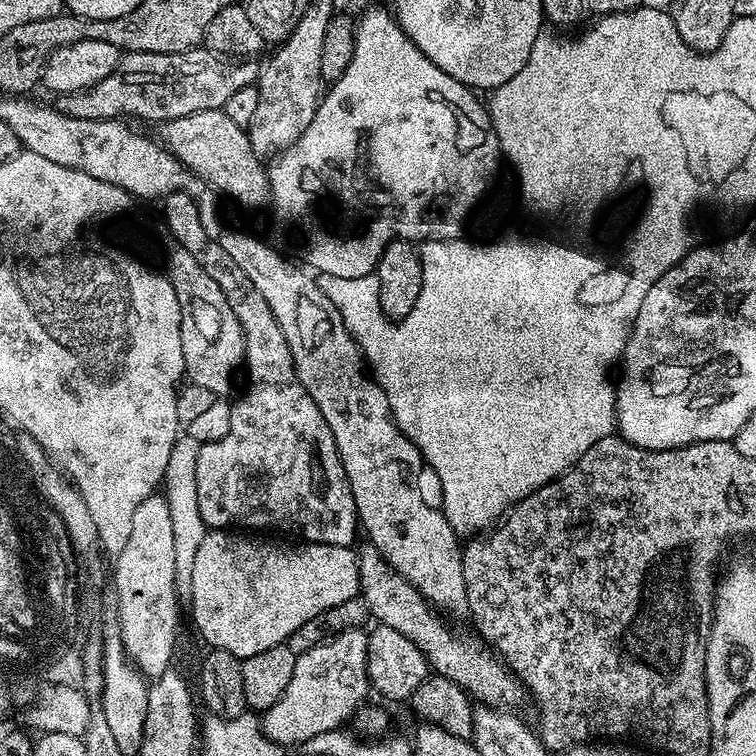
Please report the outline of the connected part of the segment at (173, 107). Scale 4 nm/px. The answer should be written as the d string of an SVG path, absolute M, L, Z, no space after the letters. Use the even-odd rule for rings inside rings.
M204 46L188 52L126 52L120 57L120 65L106 74L102 82L81 92L61 95L58 107L74 118L118 120L137 116L140 120L157 122L202 110L223 109L224 103L242 86L257 83L261 65L256 63L252 58L217 56Z

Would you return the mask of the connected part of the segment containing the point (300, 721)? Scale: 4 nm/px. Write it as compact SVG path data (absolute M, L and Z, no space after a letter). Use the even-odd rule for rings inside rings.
M351 628L342 631L338 635L326 640L318 646L297 655L294 664L293 677L283 691L282 698L271 708L265 709L261 717L261 727L269 741L280 744L301 745L303 742L312 740L318 734L335 731L347 719L355 715L355 712L367 701L367 694L371 691L368 680L368 635L360 628Z

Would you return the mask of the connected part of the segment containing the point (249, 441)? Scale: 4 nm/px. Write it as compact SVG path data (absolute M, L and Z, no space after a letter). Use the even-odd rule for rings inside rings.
M248 290L240 301L235 301L234 307L244 331L244 368L248 372L248 389L236 405L231 405L228 433L217 440L201 443L198 450L198 510L205 529L259 530L264 534L289 532L292 535L289 537L310 544L352 548L356 532L358 536L354 494L334 434L322 416L322 410L298 378L286 334L282 334L278 318L274 318L270 306L266 306L266 298L255 290Z

